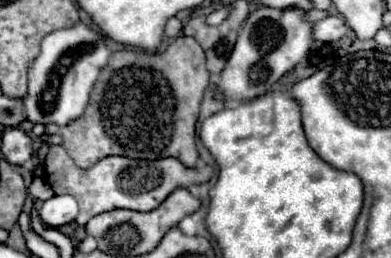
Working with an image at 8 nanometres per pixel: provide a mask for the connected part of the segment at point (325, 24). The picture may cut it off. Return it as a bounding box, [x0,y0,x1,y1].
[313,16,347,42]

